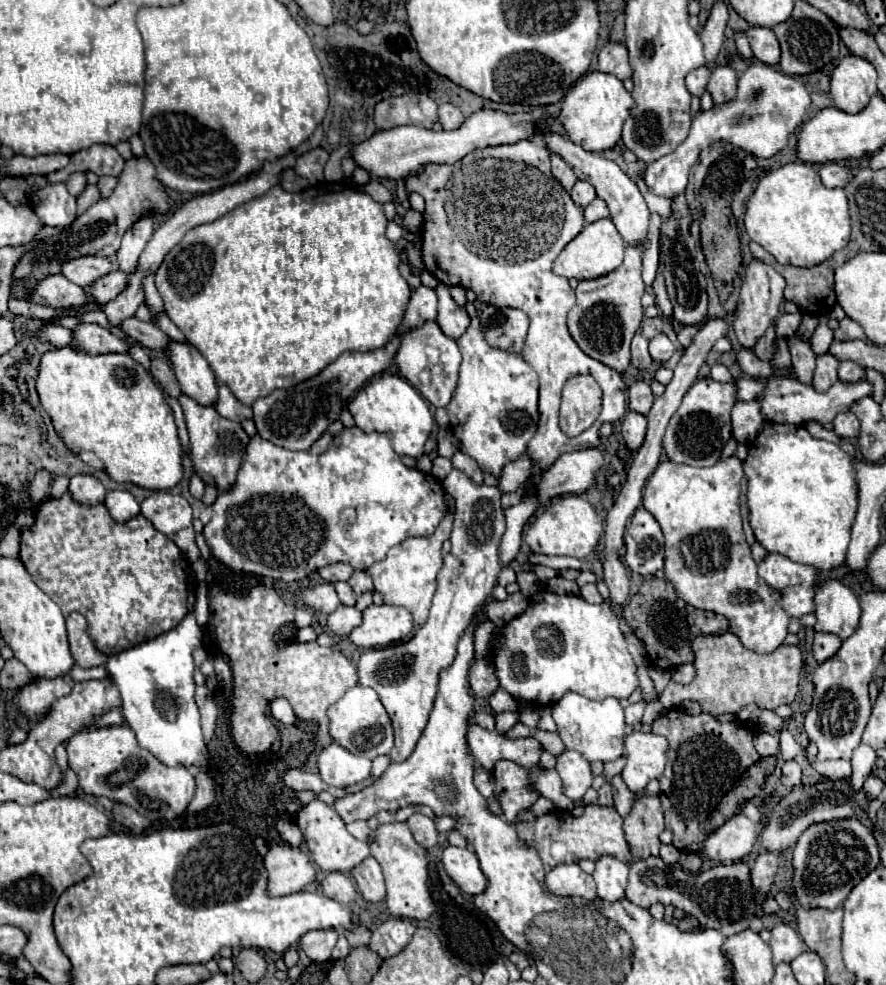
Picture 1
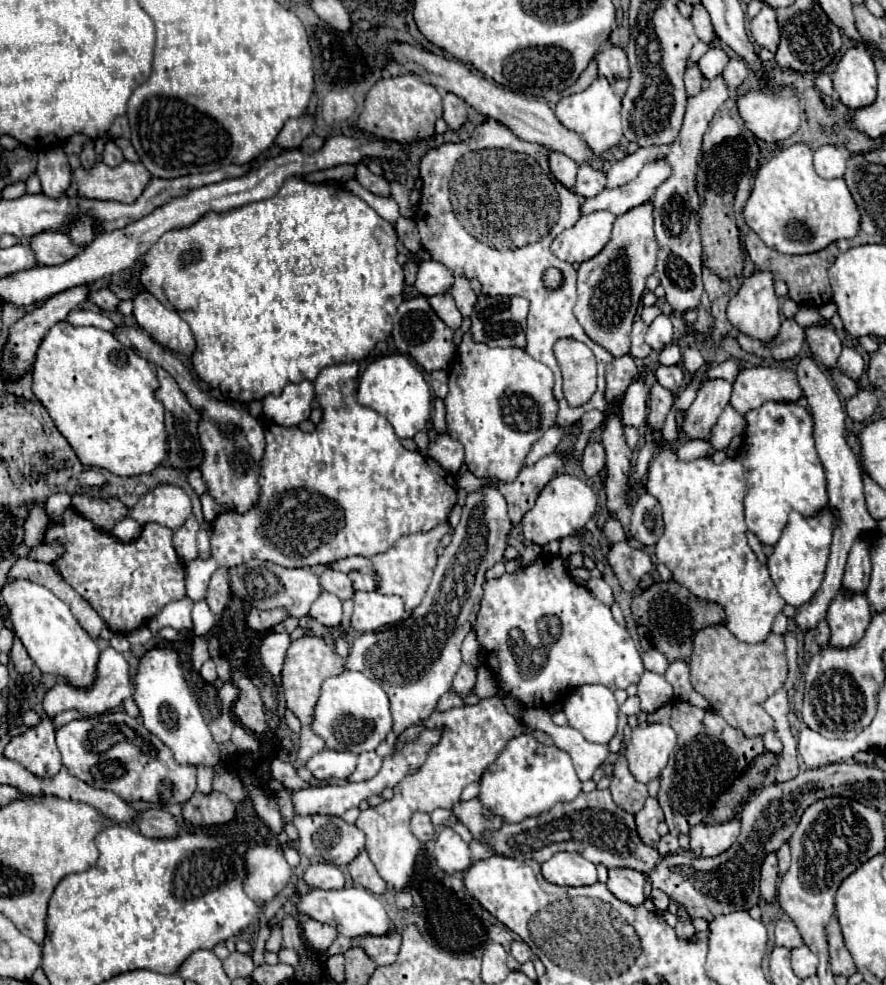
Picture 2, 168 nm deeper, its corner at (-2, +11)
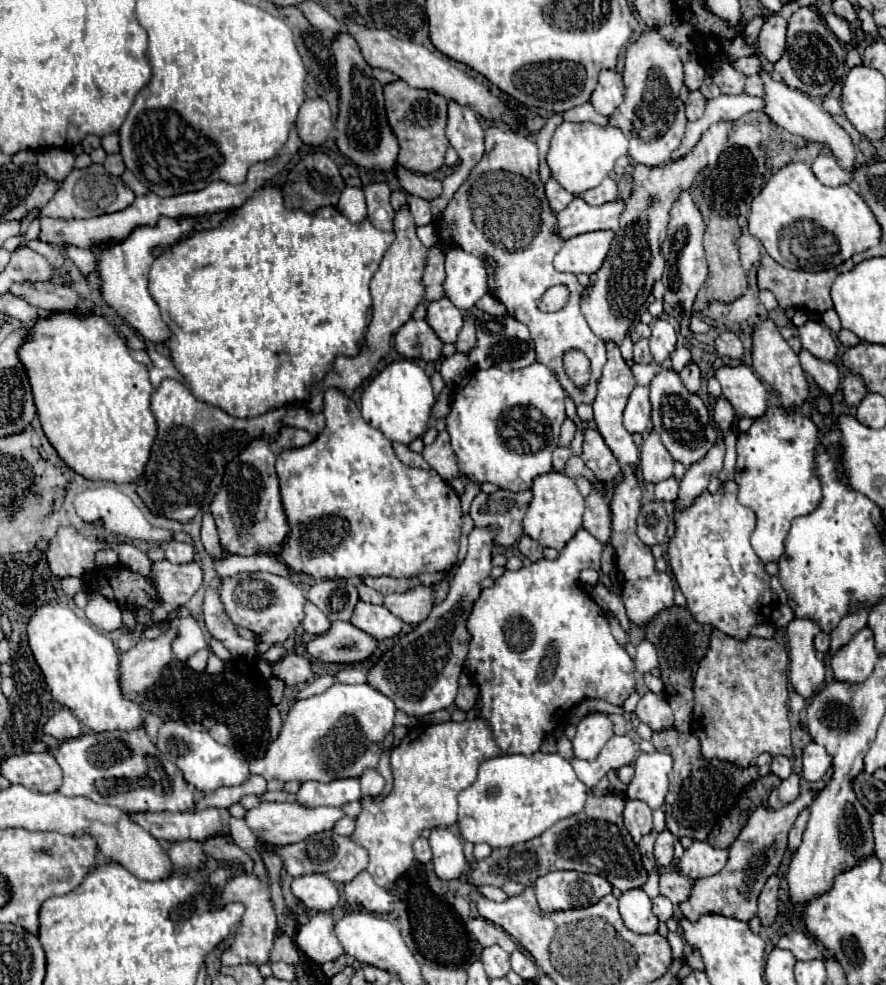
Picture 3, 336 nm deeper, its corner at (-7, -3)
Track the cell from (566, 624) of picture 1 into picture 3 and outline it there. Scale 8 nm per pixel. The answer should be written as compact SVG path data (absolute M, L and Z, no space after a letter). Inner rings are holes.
M578 529L576 535L564 545L564 549L560 551L558 559L548 561L548 559L540 559L528 567L522 567L518 571L504 571L502 577L498 577L494 581L494 585L490 589L482 589L478 599L472 605L472 613L466 621L466 629L470 633L470 645L468 645L468 655L464 659L464 671L472 677L472 681L478 685L478 701L476 701L476 715L486 719L488 725L492 727L492 737L496 741L496 745L500 747L502 755L532 755L540 749L542 741L546 735L550 735L556 729L556 723L570 711L570 707L574 707L576 703L580 703L582 699L602 699L608 701L612 705L624 705L626 697L634 691L636 679L634 679L634 661L628 657L628 653L614 641L612 633L610 633L610 623L606 619L606 613L596 605L596 601L584 591L584 587L580 585L580 571L582 569L600 569L600 557L602 557L602 543L598 543L586 529Z

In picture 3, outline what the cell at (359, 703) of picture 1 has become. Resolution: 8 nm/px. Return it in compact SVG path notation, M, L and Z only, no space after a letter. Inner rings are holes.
M334 683L324 693L308 699L298 699L290 707L278 737L268 743L264 757L250 763L250 772L264 777L266 781L276 779L282 783L288 783L288 781L328 783L334 779L360 777L366 769L374 769L378 765L378 759L382 753L382 741L388 735L388 731L394 727L394 711L396 711L394 701L382 695L380 691L372 689L370 685Z

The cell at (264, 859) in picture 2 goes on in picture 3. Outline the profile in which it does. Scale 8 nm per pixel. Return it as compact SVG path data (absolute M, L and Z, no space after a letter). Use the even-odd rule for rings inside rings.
M256 861L254 873L250 875L236 875L232 879L226 881L222 893L218 895L218 905L226 905L226 903L242 903L246 907L242 921L238 925L238 931L234 935L234 941L228 949L222 951L220 961L222 965L242 965L242 963L252 963L252 965L264 965L270 959L270 951L272 951L272 943L274 943L274 935L276 935L276 915L272 909L272 901L270 901L270 885L268 885L268 875L266 875L266 867L262 861Z

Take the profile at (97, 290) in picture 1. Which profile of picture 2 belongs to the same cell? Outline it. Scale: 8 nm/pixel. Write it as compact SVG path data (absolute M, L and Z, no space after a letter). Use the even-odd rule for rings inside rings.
M85 283L85 285L77 285L73 289L67 289L67 291L61 291L57 295L53 295L51 299L47 299L45 305L41 305L39 309L27 313L23 319L19 319L13 327L11 327L11 335L9 335L9 341L5 345L5 351L3 351L3 373L5 377L11 377L11 379L17 379L21 377L27 369L31 369L33 361L35 361L35 353L39 349L39 343L43 341L45 333L59 321L65 321L65 317L69 315L71 309L75 309L79 303L83 303L87 297L89 297L89 291L91 291L91 285Z

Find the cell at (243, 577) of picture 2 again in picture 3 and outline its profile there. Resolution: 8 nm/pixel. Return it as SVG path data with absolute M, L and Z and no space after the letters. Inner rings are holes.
M242 573L242 575L226 579L220 589L220 601L240 635L248 633L248 637L252 641L256 641L256 643L264 641L268 645L284 643L296 631L296 627L302 621L302 607L308 603L298 585L294 585L288 577L280 577L280 575L272 575L272 573Z

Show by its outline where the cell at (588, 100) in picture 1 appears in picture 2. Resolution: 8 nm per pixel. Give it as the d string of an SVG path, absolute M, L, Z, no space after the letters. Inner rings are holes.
M599 75L585 91L561 97L555 107L555 115L567 129L579 133L597 155L621 143L621 97L615 93L615 87L607 77Z

